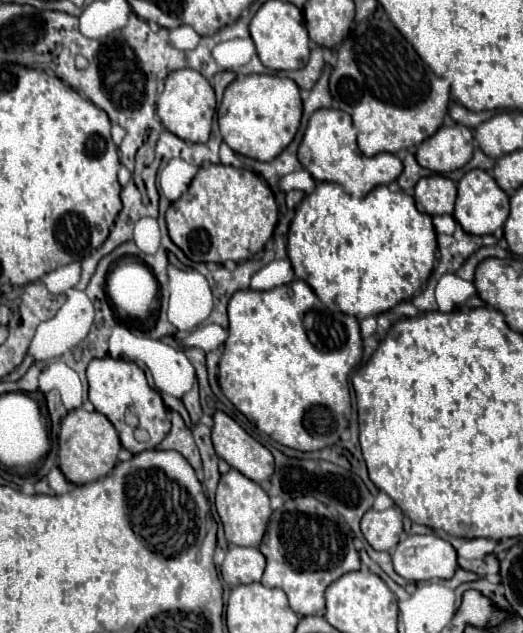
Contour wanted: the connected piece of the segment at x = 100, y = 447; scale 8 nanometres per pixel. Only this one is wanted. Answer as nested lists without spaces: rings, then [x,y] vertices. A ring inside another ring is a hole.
[[[76,408],[70,410],[62,420],[62,428],[58,434],[58,466],[66,480],[70,480],[72,484],[86,484],[104,478],[114,468],[120,450],[122,446],[118,434],[104,414]]]

